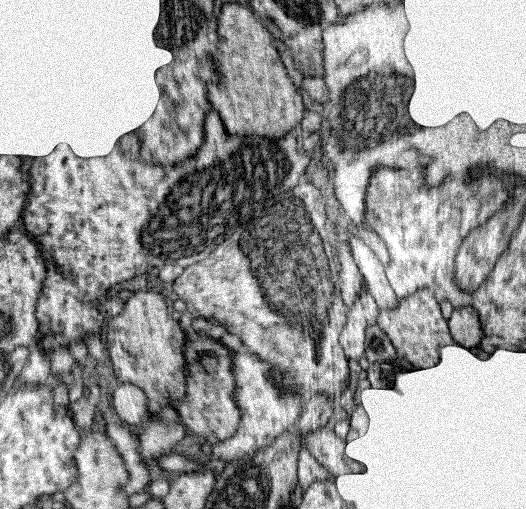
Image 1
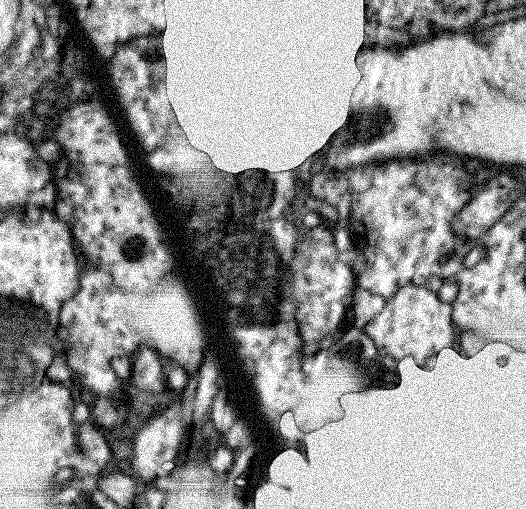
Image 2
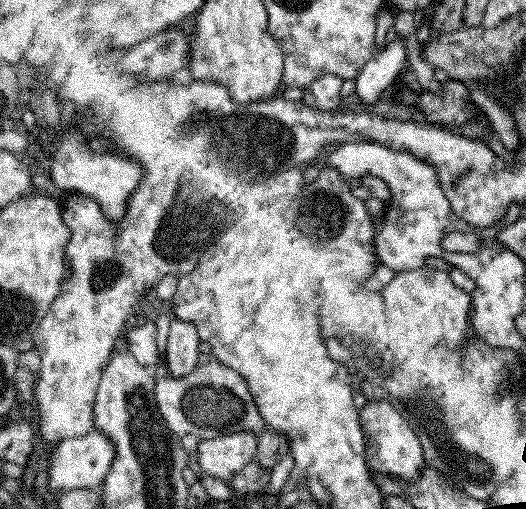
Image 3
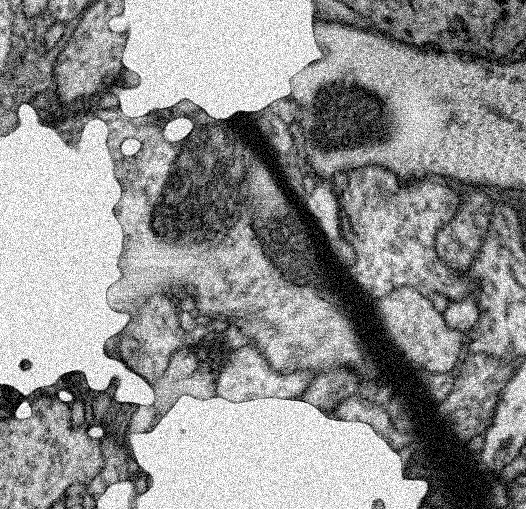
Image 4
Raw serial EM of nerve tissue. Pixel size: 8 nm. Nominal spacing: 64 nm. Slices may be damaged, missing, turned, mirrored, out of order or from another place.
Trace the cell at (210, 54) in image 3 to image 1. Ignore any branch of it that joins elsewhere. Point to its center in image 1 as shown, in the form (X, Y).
(257, 93)

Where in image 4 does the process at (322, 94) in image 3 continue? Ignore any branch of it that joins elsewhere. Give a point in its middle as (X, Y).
(283, 143)

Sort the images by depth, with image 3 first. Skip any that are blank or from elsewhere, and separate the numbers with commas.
3, 2, 4, 1

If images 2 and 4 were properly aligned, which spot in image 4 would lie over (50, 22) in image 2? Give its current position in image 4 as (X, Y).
(40, 43)

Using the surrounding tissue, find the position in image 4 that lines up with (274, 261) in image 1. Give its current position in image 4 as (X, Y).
(285, 251)

